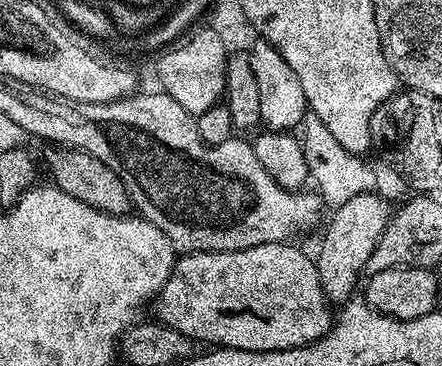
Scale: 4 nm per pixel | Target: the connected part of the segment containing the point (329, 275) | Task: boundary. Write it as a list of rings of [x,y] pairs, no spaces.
[[[360,192],[355,198],[343,202],[343,206],[332,209],[333,217],[324,225],[325,237],[321,240],[321,249],[315,252],[319,282],[323,294],[330,305],[341,306],[354,295],[353,287],[362,279],[367,258],[379,242],[383,230],[391,215],[391,207],[377,192]]]

